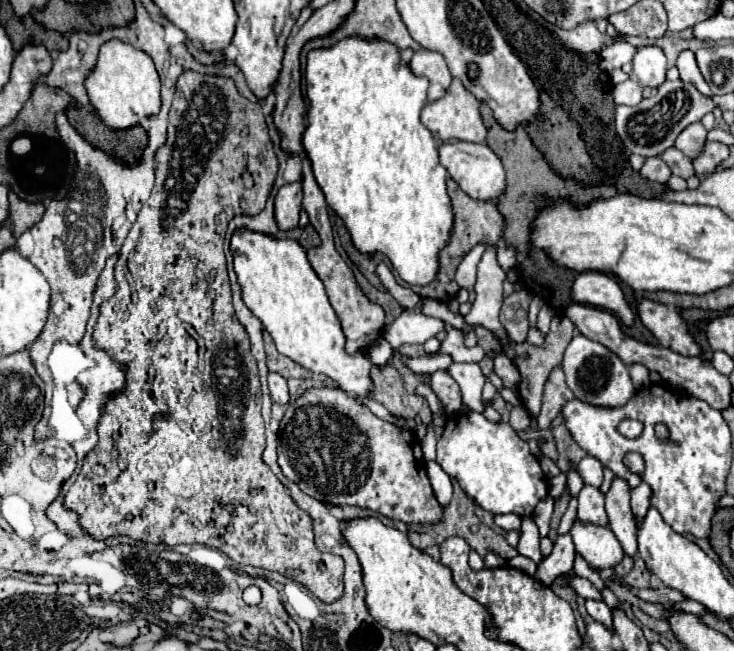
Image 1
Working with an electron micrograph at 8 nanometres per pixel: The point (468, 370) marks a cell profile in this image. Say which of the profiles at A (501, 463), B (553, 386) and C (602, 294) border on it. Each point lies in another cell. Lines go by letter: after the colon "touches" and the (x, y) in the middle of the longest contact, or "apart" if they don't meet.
A: touches (472, 411)
B: apart
C: apart

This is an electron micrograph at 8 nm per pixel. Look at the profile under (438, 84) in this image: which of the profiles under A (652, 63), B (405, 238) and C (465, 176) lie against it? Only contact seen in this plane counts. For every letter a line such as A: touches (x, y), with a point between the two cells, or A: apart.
A: apart
B: touches (423, 76)
C: apart

